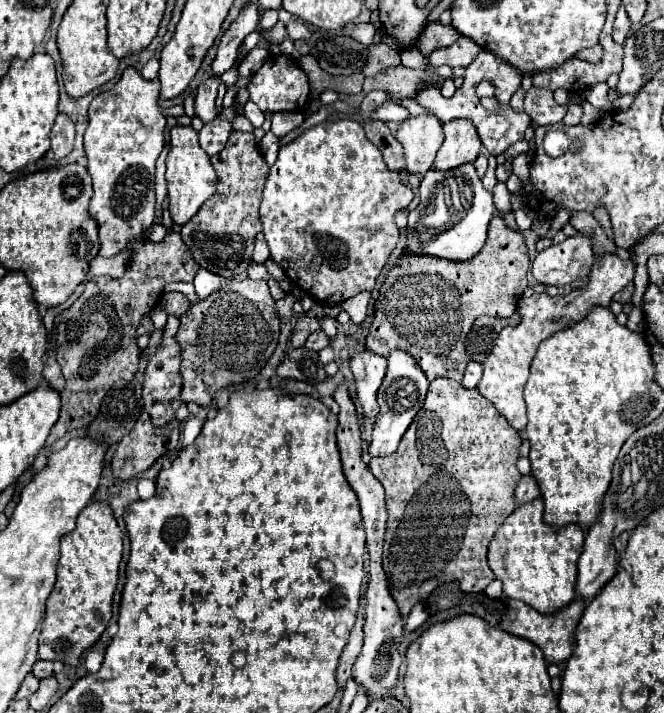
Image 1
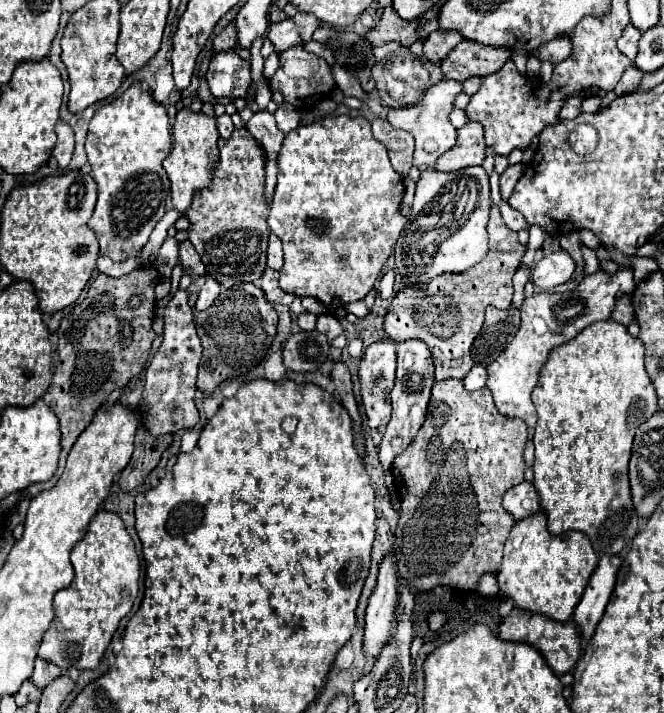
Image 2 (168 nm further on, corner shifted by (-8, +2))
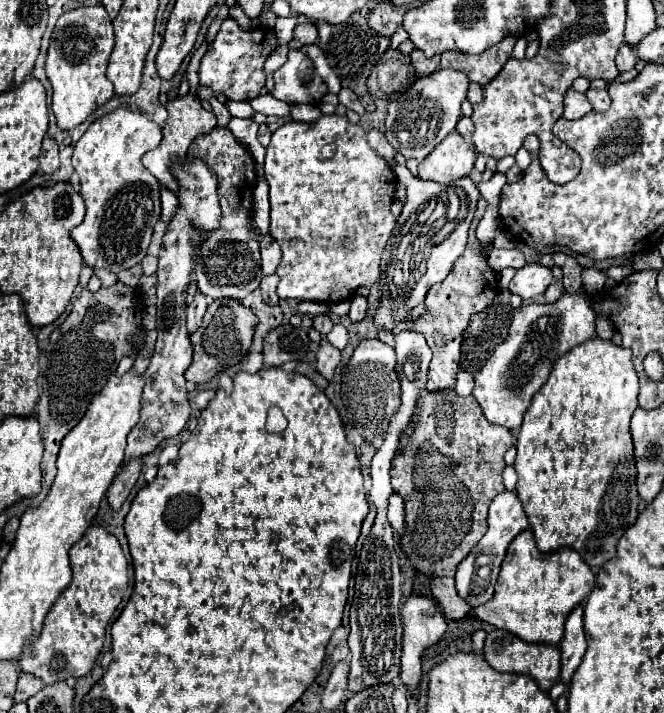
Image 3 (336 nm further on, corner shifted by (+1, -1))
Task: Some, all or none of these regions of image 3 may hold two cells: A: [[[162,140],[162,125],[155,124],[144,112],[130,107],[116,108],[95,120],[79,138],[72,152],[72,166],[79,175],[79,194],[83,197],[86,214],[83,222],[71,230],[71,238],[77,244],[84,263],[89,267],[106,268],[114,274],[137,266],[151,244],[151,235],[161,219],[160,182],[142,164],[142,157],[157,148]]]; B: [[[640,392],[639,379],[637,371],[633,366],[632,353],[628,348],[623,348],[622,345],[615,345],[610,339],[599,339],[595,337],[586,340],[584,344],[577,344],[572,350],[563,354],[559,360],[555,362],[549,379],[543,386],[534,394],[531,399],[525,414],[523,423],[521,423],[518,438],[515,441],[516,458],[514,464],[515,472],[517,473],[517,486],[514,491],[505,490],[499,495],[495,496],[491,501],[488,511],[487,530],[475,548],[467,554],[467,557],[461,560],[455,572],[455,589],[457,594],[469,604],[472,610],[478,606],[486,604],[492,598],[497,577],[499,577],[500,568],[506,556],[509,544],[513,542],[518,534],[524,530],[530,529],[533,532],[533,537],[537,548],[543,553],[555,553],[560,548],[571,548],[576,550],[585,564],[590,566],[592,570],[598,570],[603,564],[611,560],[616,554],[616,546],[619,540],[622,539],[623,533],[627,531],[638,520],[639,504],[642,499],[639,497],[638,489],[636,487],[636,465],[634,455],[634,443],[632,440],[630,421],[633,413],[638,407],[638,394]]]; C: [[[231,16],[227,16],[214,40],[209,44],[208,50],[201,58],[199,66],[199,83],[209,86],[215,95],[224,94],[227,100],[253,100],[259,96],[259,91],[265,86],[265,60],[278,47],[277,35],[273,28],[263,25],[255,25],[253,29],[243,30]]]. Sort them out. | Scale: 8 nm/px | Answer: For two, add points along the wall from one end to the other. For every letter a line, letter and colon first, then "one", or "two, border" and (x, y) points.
A: one
B: two, border (514, 490), (523, 509), (530, 528)
C: one

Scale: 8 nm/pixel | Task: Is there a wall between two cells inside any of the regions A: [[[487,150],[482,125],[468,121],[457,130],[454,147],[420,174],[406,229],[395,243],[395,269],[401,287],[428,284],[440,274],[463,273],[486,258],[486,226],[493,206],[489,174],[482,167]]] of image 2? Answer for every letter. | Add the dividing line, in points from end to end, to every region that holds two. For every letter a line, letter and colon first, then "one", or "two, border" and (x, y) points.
A: two, border (481, 166), (471, 165), (459, 171), (441, 171), (433, 168)

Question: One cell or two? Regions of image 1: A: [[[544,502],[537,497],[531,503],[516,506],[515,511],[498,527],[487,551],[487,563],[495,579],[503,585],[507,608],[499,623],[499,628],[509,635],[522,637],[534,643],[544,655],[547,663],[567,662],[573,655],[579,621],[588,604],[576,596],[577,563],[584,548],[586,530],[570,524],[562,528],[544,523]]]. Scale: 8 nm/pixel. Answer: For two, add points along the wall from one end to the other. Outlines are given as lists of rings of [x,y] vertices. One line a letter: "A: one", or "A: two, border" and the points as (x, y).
A: two, border (576, 598), (566, 606), (550, 613), (539, 612), (519, 599), (506, 599)

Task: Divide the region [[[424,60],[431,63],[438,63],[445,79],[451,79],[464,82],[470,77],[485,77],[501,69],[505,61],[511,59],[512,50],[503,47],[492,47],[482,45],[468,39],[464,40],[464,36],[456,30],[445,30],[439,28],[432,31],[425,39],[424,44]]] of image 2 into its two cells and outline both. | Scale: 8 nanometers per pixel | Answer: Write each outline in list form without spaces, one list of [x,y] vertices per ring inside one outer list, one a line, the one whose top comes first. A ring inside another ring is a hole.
[[[442,28],[432,31],[425,39],[424,60],[439,64],[462,41],[465,41],[464,36],[459,31]]]
[[[466,39],[456,45],[440,65],[445,79],[464,82],[470,77],[485,77],[501,69],[511,59],[512,50],[482,45]]]

